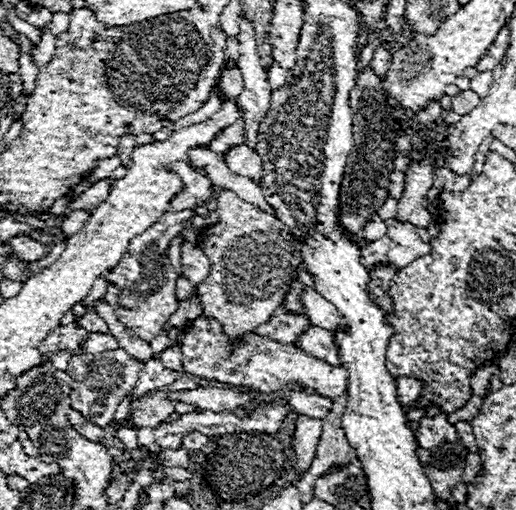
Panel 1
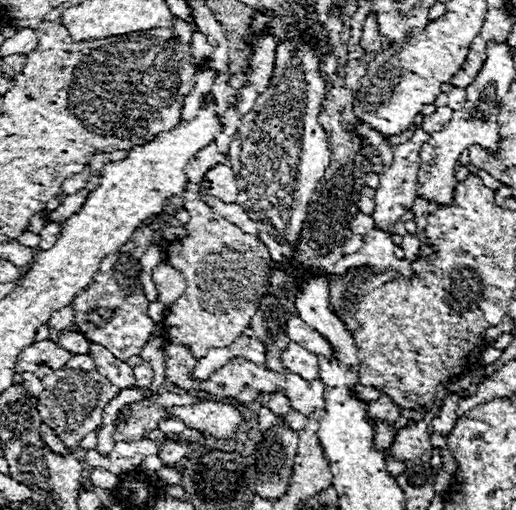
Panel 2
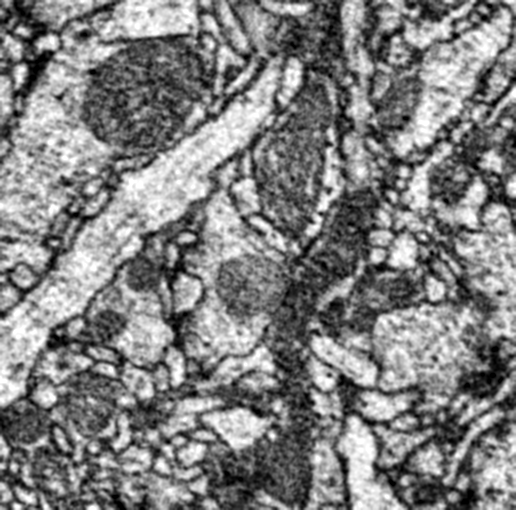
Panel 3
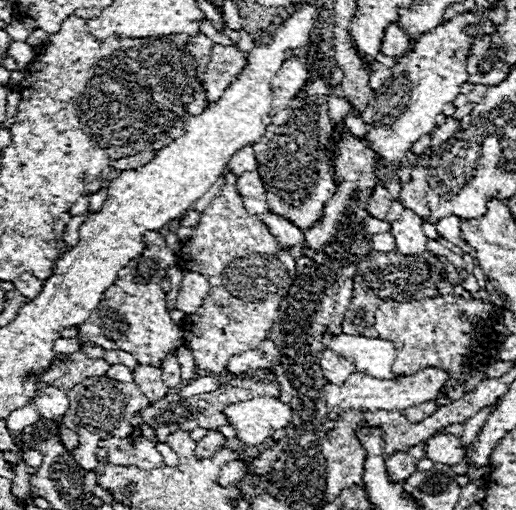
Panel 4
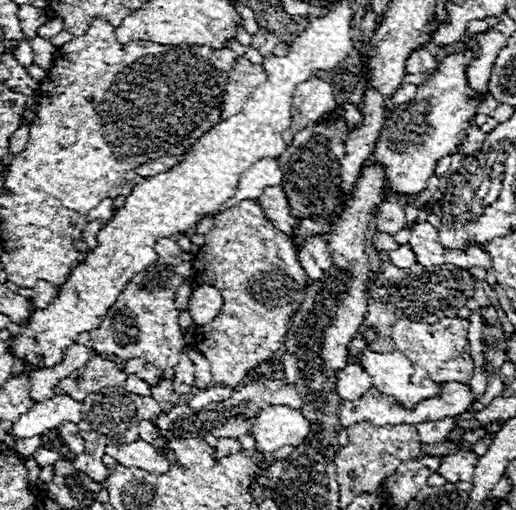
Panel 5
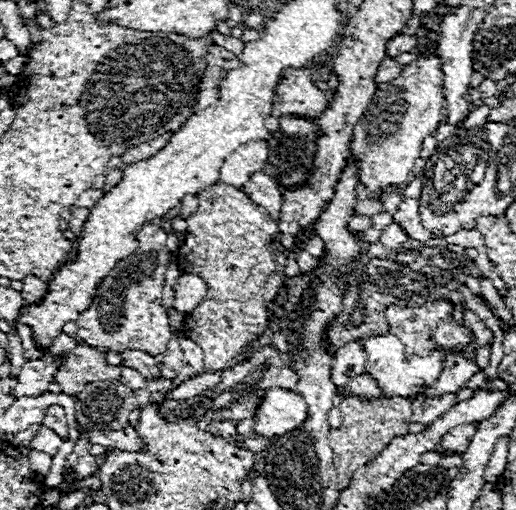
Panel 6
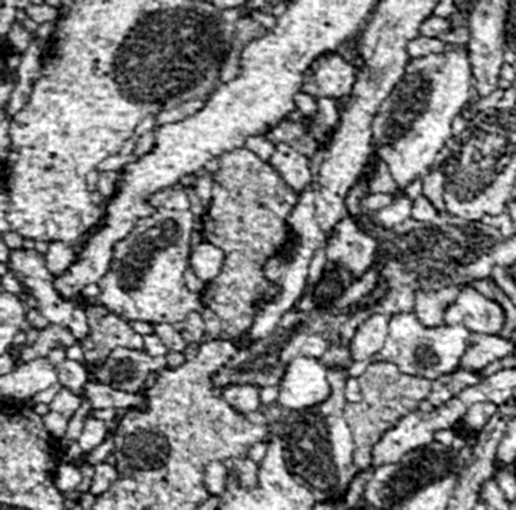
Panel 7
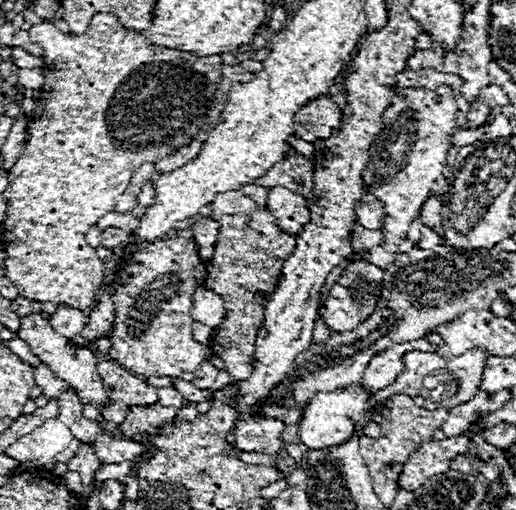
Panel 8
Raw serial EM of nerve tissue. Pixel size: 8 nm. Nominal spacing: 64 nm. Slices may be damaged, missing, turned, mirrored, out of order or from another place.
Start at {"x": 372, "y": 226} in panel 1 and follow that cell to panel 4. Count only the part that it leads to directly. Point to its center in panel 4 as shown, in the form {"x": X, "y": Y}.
{"x": 382, "y": 243}

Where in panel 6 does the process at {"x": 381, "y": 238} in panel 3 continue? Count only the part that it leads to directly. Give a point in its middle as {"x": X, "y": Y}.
{"x": 357, "y": 224}

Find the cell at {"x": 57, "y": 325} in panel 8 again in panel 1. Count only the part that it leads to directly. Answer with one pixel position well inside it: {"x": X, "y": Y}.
{"x": 27, "y": 249}

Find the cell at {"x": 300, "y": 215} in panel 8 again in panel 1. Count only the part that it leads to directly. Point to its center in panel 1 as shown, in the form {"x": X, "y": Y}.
{"x": 247, "y": 162}

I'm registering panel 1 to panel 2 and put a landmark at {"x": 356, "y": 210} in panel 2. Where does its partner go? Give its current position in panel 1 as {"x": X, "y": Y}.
{"x": 384, "y": 192}

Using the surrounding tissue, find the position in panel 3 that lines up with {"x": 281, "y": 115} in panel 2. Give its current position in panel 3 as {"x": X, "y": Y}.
{"x": 303, "y": 127}

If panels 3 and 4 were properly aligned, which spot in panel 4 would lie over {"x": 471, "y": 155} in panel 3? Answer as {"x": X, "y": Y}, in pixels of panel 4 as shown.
{"x": 469, "y": 141}

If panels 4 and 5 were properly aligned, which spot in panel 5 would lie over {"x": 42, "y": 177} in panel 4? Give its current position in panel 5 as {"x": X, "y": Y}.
{"x": 60, "y": 184}

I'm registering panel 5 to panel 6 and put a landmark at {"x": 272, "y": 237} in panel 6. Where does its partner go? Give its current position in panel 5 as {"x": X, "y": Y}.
{"x": 288, "y": 251}

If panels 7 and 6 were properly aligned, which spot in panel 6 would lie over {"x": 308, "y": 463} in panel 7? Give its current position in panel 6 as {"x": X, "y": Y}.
{"x": 296, "y": 489}

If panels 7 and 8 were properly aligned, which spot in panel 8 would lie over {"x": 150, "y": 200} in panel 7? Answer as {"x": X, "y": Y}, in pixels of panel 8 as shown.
{"x": 149, "y": 254}

